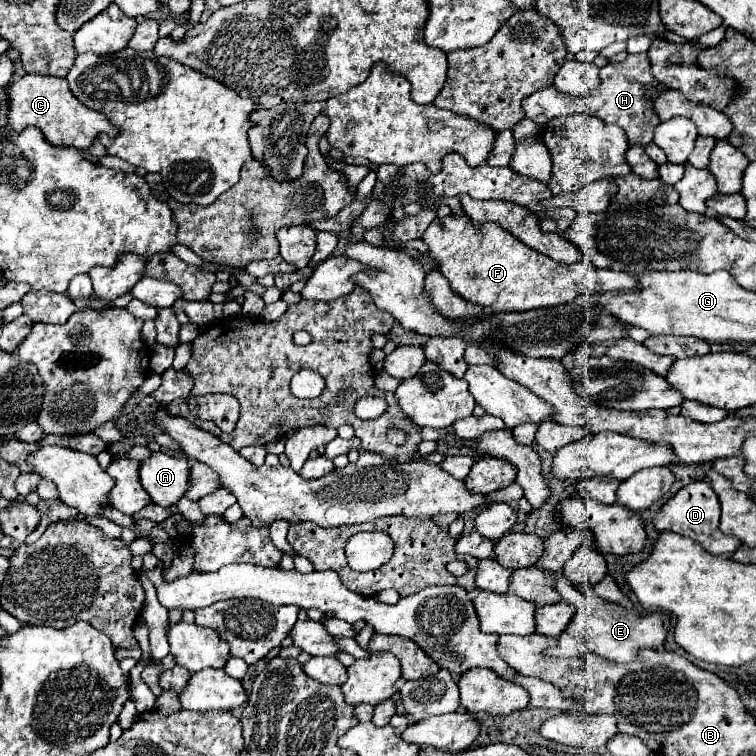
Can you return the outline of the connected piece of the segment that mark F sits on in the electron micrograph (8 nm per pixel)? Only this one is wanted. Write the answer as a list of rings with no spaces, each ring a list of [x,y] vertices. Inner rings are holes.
[[[468,216],[436,218],[426,230],[424,242],[430,248],[428,256],[440,264],[440,272],[450,280],[452,290],[468,302],[492,308],[494,312],[526,312],[566,304],[582,294],[638,286],[638,278],[624,272],[600,270],[586,258],[576,264],[554,262],[548,256],[526,248],[498,224],[474,224]]]

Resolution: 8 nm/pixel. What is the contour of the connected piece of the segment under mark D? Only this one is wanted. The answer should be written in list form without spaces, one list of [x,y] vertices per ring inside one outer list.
[[[690,482],[682,488],[674,498],[670,498],[654,518],[654,526],[658,532],[676,532],[680,536],[688,536],[694,542],[702,544],[710,554],[732,554],[742,544],[734,536],[726,536],[718,528],[720,524],[720,502],[708,482]]]

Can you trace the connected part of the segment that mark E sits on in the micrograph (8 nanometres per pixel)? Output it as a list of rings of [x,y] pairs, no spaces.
[[[554,572],[554,588],[562,596],[566,604],[572,604],[576,608],[576,614],[572,616],[572,622],[558,638],[558,646],[546,650],[548,656],[558,658],[572,658],[586,652],[598,652],[600,656],[612,660],[612,662],[630,662],[640,648],[662,648],[664,638],[670,630],[670,616],[662,612],[652,614],[638,614],[636,610],[626,610],[620,604],[612,604],[594,592],[578,590],[574,582],[570,582],[562,572]]]

